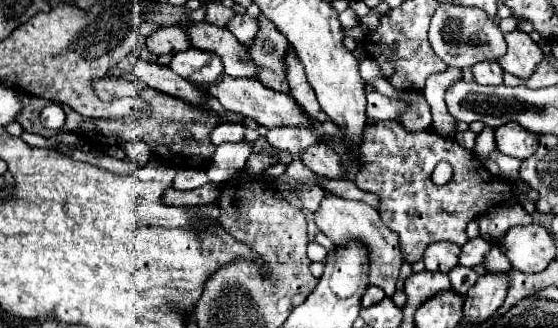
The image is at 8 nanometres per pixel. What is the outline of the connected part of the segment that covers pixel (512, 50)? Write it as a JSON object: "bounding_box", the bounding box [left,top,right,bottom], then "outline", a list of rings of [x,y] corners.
{"bounding_box":[498,30,542,78],"outline":[[[512,30],[504,34],[506,38],[506,54],[498,58],[498,64],[520,78],[528,78],[532,74],[532,68],[536,68],[536,60],[540,60],[542,50],[540,46],[530,38],[530,34],[520,32],[520,30]]]}

